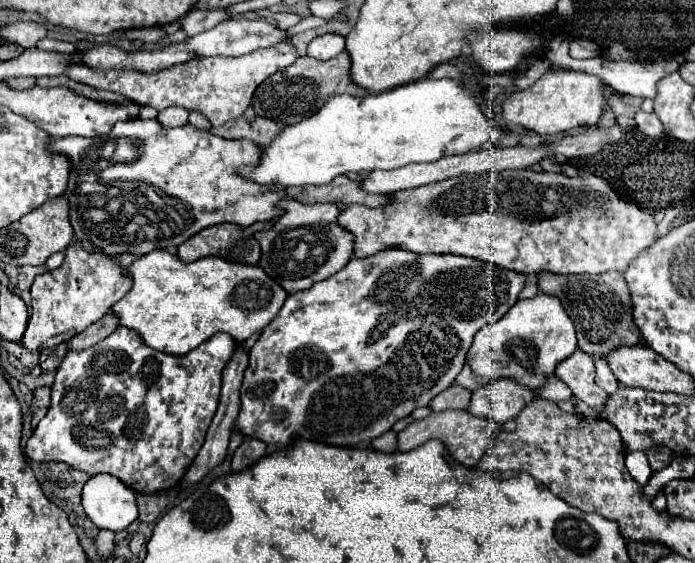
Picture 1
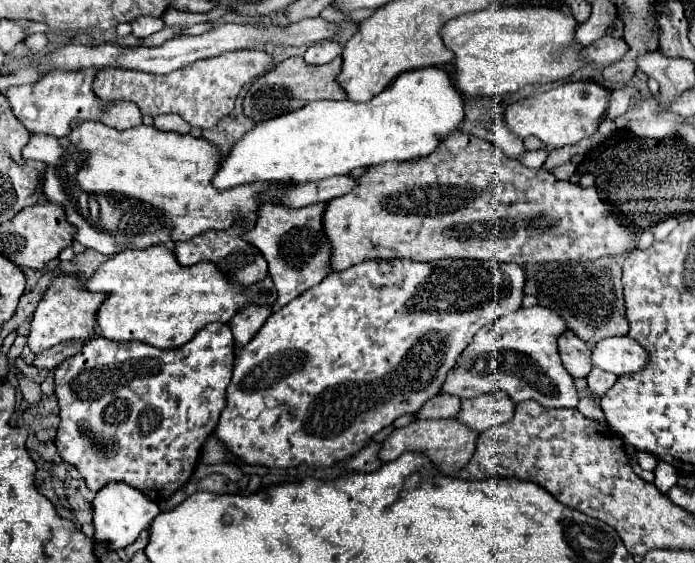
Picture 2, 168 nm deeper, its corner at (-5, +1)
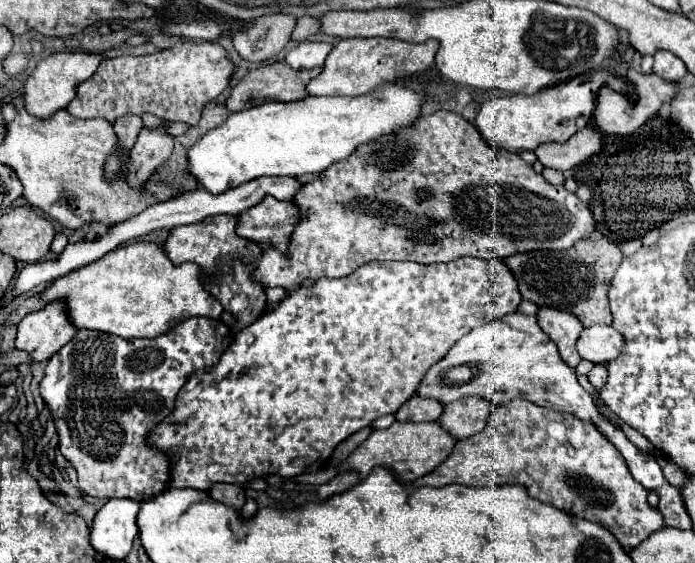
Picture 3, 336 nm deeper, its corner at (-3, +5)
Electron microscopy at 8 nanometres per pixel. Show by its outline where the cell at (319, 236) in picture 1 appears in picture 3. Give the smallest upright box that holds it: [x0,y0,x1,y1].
[236,197,298,251]

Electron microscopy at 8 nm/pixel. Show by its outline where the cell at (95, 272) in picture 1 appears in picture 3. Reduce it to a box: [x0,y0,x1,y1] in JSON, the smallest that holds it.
[16,301,78,361]

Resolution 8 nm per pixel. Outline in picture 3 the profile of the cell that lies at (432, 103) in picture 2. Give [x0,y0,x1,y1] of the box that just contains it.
[186,81,426,195]

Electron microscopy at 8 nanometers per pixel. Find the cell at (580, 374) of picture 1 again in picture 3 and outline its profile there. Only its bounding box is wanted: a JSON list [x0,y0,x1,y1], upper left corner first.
[538,309,582,369]

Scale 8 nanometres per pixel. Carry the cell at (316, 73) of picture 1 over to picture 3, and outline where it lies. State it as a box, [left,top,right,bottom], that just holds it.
[226,61,322,111]

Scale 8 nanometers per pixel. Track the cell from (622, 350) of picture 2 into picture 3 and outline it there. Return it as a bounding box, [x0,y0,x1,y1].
[576,325,624,363]

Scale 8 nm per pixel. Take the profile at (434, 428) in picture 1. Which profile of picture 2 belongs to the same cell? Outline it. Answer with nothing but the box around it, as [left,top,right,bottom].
[380,419,478,475]

